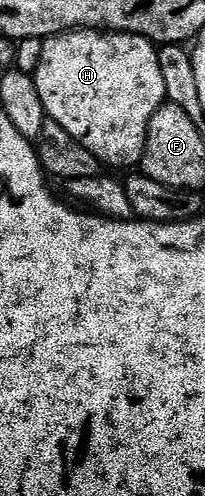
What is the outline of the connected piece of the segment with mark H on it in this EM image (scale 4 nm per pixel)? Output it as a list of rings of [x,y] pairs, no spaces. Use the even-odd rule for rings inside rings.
[[[71,30],[68,34],[45,39],[42,46],[39,66],[33,76],[48,117],[56,120],[56,124],[60,124],[60,128],[64,128],[64,132],[76,139],[103,167],[137,167],[144,156],[148,124],[167,101],[158,59],[159,47],[139,34],[105,30]]]

